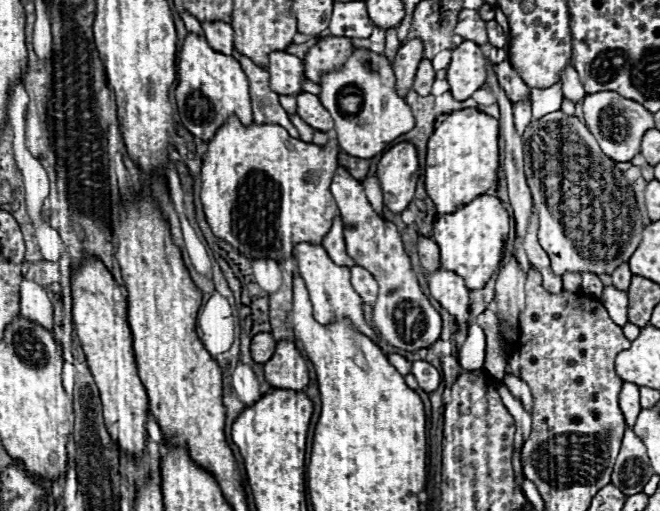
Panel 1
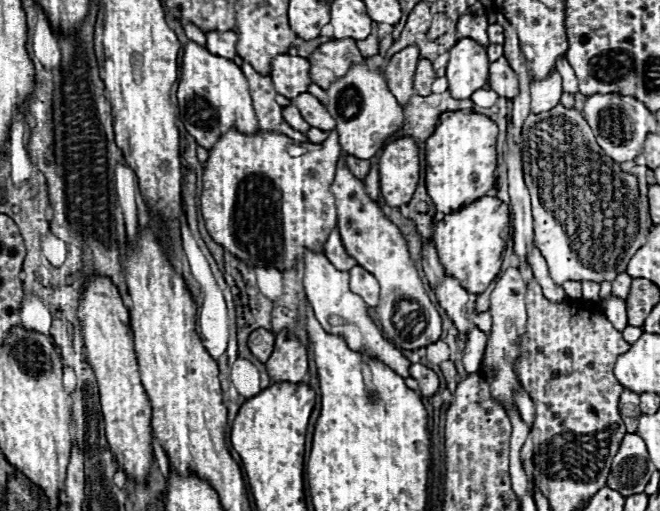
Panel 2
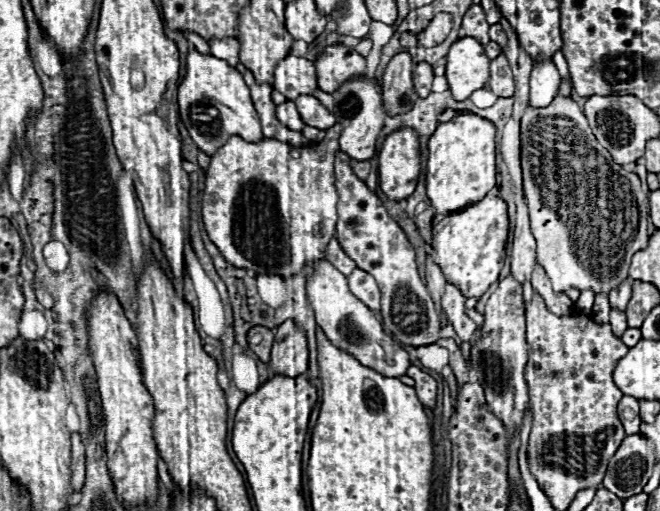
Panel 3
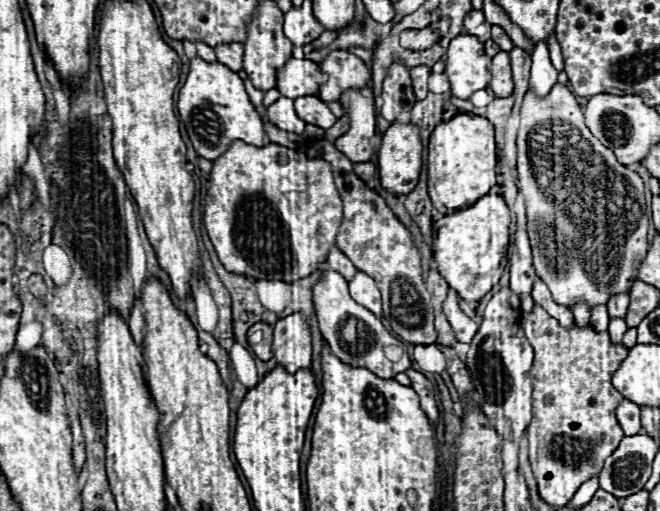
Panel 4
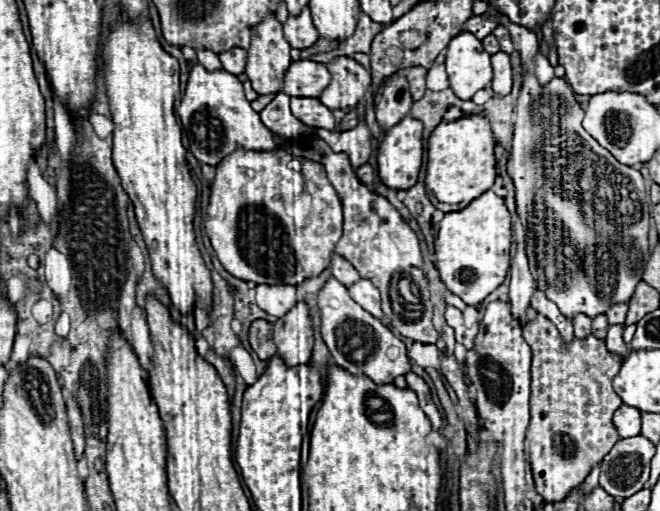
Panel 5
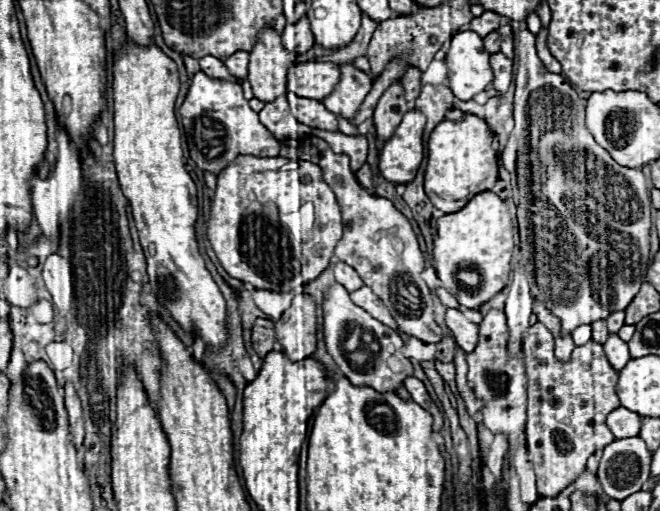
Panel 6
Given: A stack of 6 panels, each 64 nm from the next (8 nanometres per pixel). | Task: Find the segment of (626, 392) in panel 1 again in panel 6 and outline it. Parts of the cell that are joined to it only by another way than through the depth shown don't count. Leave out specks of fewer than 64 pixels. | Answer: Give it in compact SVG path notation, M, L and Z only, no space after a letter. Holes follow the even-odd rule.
M618 406L608 414L606 424L616 438L632 438L632 436L638 436L640 432L640 416L622 406Z

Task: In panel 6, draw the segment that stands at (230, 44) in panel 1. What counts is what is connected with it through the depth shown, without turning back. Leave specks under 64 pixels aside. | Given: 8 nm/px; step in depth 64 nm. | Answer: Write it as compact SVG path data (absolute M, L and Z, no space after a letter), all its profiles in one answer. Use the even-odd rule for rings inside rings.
M246 52L232 54L230 58L224 60L224 64L228 66L230 74L236 76L236 78L240 78L240 80L244 80L248 76L248 56L246 56Z

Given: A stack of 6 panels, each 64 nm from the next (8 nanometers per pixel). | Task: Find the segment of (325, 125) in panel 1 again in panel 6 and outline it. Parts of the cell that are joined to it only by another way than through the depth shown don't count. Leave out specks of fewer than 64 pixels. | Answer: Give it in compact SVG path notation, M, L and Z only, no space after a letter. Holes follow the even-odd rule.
M288 94L288 104L292 116L310 128L316 130L326 130L326 132L338 132L338 118L324 108L322 102L310 100L310 98L300 98L296 94Z

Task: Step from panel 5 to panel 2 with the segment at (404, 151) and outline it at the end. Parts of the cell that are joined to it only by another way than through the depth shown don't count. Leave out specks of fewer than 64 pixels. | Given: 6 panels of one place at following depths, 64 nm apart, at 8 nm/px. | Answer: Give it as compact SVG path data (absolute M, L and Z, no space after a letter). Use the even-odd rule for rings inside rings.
M402 136L386 144L380 162L380 190L386 202L394 208L408 204L420 174L418 146L412 136Z

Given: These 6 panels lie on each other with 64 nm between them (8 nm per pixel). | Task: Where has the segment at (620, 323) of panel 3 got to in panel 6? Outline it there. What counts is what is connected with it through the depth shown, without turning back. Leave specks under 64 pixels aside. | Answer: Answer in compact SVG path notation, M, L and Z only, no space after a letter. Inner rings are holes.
M610 334L608 336L608 342L604 344L604 352L606 352L606 358L608 358L608 362L612 364L612 368L616 372L620 372L622 370L622 364L626 364L626 360L630 360L628 344L622 342L616 334Z

